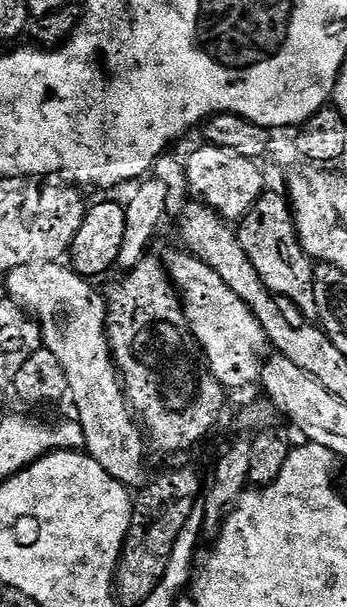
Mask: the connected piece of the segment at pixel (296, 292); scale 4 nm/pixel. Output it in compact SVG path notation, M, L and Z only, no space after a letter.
M264 192L259 202L247 212L238 226L237 236L243 245L245 255L253 263L257 275L261 275L268 291L284 302L292 301L305 316L318 318L319 308L315 298L316 266L301 247L288 198L284 194L282 197L279 193Z

